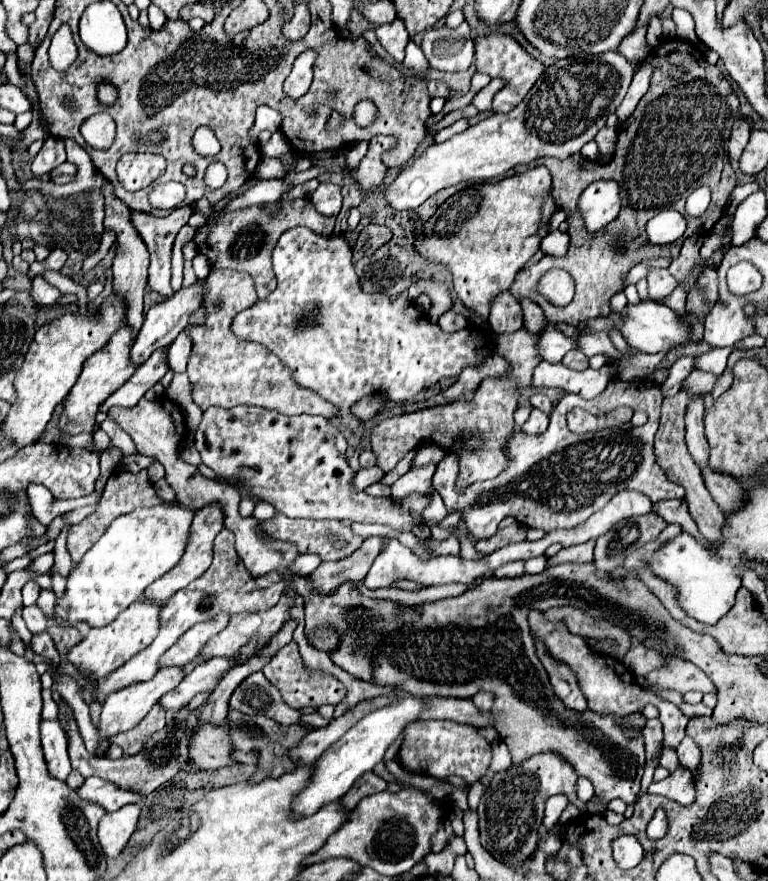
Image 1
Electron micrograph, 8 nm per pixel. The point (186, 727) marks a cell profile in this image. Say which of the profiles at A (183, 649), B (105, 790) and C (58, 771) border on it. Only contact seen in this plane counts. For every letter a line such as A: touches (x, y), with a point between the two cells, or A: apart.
A: apart
B: touches (116, 785)
C: touches (67, 743)

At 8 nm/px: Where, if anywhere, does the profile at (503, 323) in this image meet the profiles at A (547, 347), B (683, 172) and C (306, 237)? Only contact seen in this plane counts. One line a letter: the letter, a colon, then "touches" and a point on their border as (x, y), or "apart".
A: apart
B: touches (514, 296)
C: touches (490, 331)

